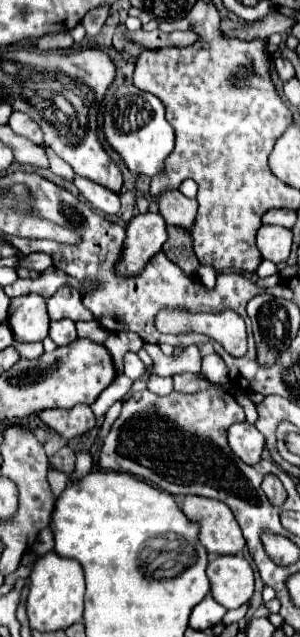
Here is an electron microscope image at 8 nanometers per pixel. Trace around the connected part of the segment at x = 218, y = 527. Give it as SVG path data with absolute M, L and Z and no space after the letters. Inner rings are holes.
M187 495L181 509L191 523L199 525L199 543L203 543L209 555L235 555L243 551L245 539L225 503Z

